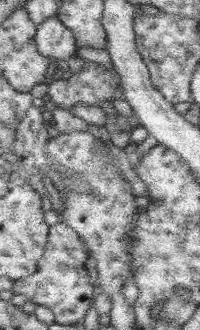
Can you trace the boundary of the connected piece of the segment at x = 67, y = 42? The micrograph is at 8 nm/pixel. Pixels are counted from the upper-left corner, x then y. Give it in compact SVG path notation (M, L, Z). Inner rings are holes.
M58 16L38 26L36 42L42 54L54 58L55 62L63 66L78 48L73 32L59 21Z

